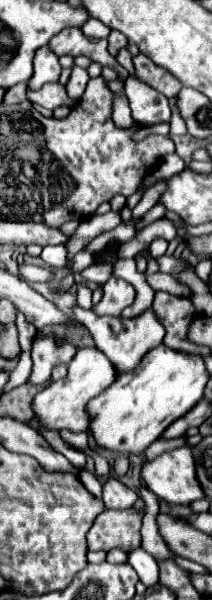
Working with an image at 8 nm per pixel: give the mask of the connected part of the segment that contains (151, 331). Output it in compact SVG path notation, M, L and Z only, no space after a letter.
M76 306L74 316L90 330L96 346L112 360L112 364L118 368L118 374L134 370L142 360L142 354L146 354L152 346L158 346L164 340L164 326L156 318L152 308L148 308L136 318L120 318L120 316L116 318L116 316L98 316L90 310L82 310L80 306Z

